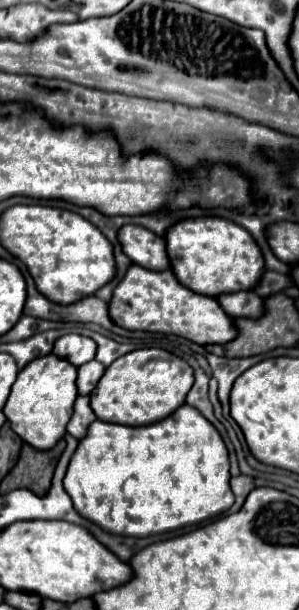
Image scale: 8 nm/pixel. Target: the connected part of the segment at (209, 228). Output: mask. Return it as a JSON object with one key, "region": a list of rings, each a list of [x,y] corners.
{"region":[[[197,217],[175,223],[167,235],[167,253],[173,273],[195,293],[219,297],[225,293],[251,291],[265,273],[265,259],[247,229],[221,217]]]}

